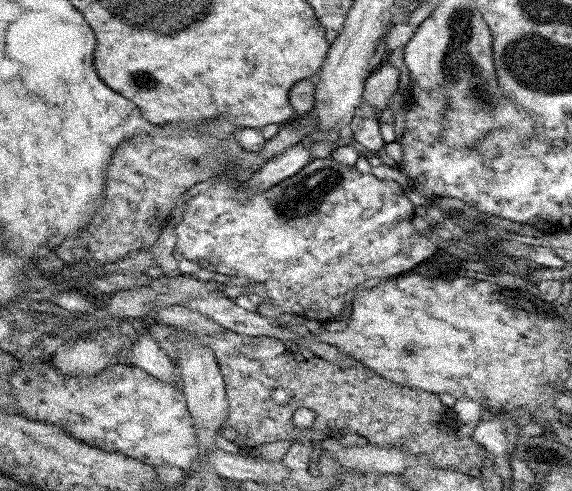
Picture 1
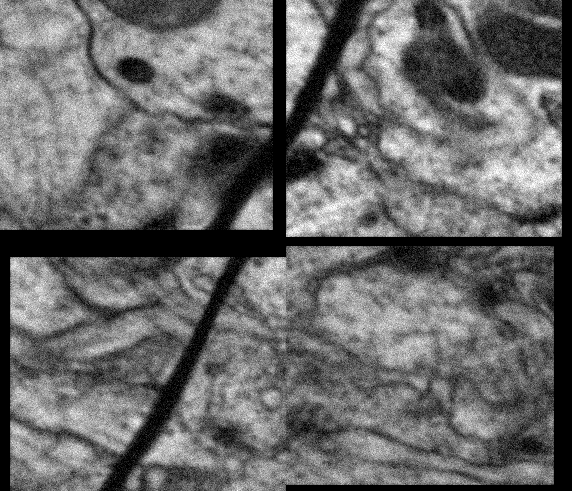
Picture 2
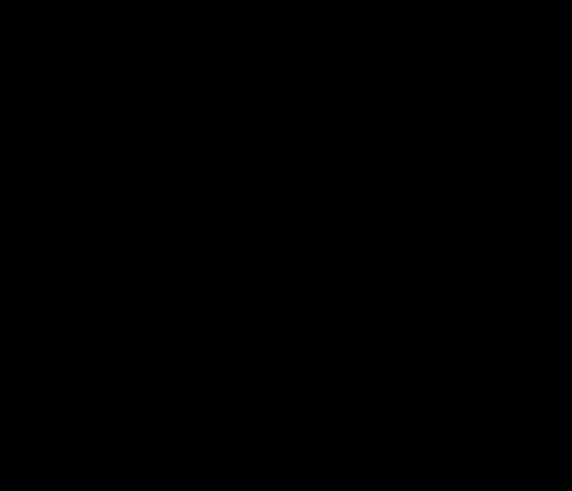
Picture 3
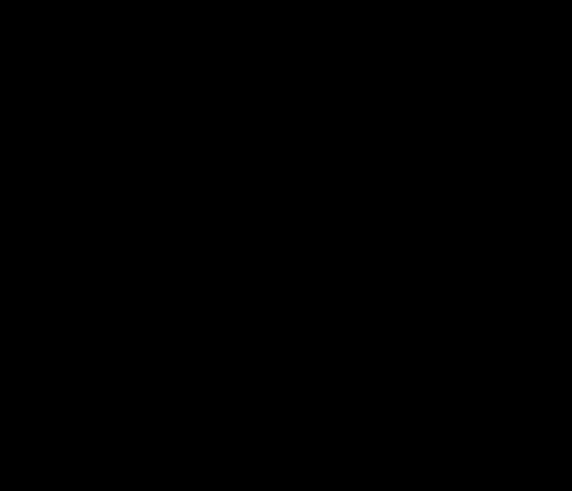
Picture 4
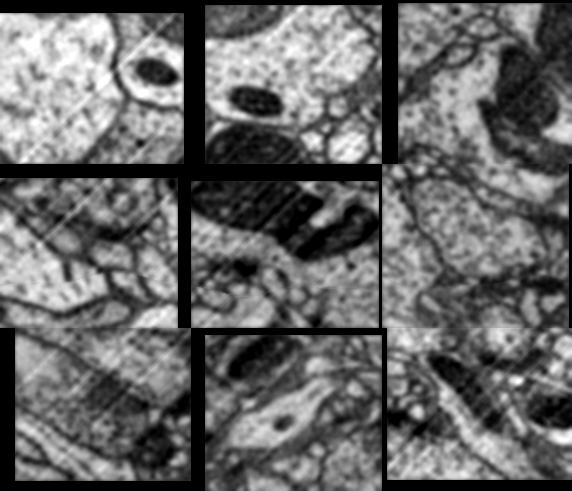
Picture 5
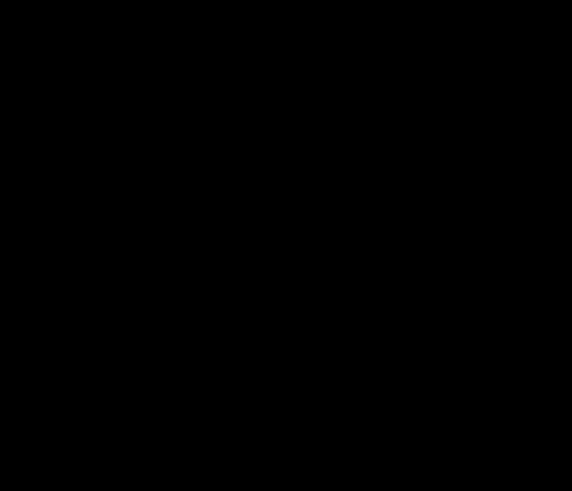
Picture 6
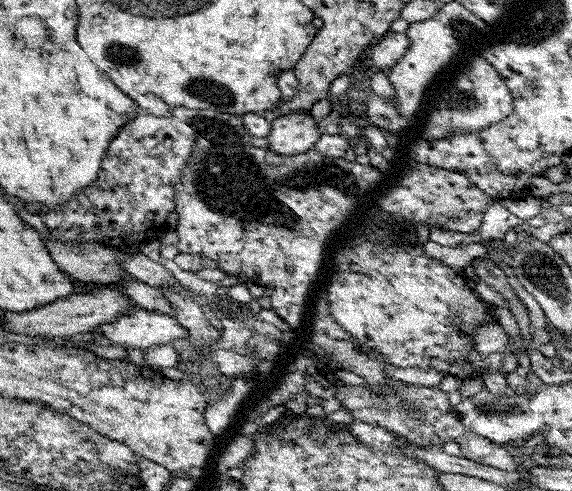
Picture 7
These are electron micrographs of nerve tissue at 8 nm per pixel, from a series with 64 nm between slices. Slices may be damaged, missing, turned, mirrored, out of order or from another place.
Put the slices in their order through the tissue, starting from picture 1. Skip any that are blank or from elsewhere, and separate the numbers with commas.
1, 2, 7, 5

